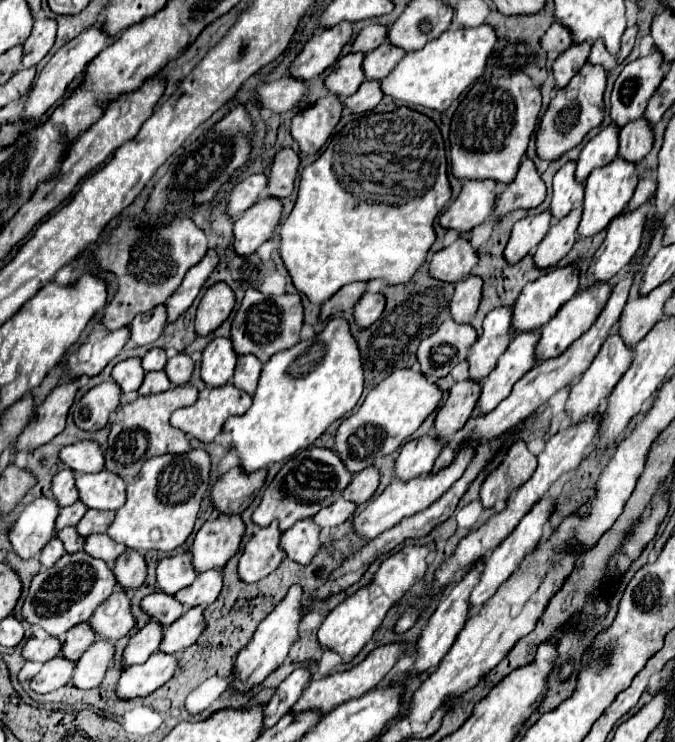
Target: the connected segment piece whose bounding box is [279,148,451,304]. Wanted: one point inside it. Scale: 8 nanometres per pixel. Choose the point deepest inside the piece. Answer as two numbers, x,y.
331,238

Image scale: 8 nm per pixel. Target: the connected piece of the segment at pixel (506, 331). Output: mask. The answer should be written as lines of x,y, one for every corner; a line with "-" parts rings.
495,308
485,316
483,334
467,352
469,380
481,382
487,372
495,368
495,360
503,354
503,348
511,342
511,308

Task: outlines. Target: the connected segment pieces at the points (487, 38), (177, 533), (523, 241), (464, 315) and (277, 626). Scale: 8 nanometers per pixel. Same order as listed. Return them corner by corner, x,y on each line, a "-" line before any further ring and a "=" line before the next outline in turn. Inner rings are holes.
491,26
447,30
439,40
427,42
417,52
407,52
403,60
381,80
381,92
409,106
425,106
431,110
447,110
451,102
485,72
487,56
495,46
495,32
=
189,450
183,456
155,456
147,460
141,472
127,482
127,502
115,512
107,536
133,550
171,552
193,532
199,504
209,490
211,460
205,450
=
547,212
537,214
533,218
523,218
515,224
513,234
507,242
507,248
503,252
503,258
507,264
517,264
521,258
525,258
547,234
551,224
551,216
=
469,276
467,280
459,280
455,284
455,292
451,298
451,318
459,324
469,324
475,316
481,302
483,280
477,276
=
291,588
283,604
277,604
277,608
259,624
255,636
239,652
235,660
235,666
231,670
233,672
233,680
229,684
231,688
235,688
237,692
249,692
251,688
259,686
285,660
291,644
297,640
297,626
301,622
301,598
303,598
303,590

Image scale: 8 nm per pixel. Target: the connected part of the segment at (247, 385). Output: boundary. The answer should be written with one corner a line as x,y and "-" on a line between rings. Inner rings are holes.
239,356
237,366
235,366
235,376
233,376
233,386
247,394
255,392
255,384
259,380
261,366
263,364
259,364
255,356

